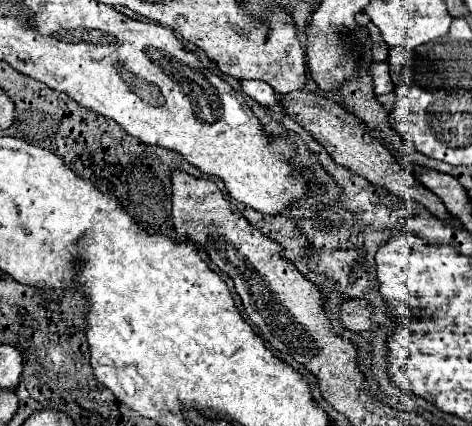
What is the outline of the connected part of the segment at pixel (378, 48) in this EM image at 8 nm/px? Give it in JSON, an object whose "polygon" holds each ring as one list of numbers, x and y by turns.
{"polygon":[[370,22,366,28,368,28,368,34,370,34,372,42,374,42,374,48,372,48,372,58,374,58,376,62,386,62,386,58,388,58,388,46,386,46,386,42,382,40,380,30,378,30,372,22]]}

